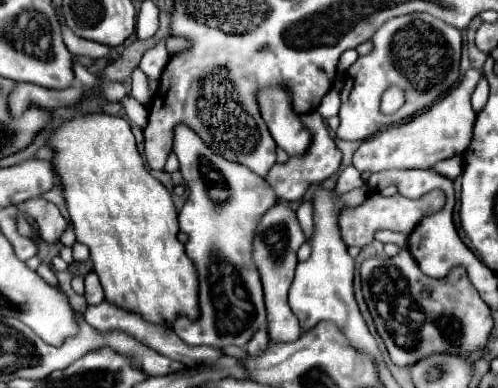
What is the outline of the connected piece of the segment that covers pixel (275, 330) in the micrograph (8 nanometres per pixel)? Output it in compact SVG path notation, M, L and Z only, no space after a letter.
M274 205L260 221L256 239L254 239L254 263L260 271L264 295L266 295L266 309L268 309L268 327L270 327L270 341L296 341L302 329L298 317L292 313L288 305L288 289L294 281L294 269L298 265L296 253L300 245L306 243L306 235L300 229L296 213L286 205Z

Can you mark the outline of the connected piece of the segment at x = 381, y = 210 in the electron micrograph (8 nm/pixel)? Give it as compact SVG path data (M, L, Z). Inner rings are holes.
M436 191L436 193L428 193L422 199L408 199L402 195L392 195L392 197L384 197L380 193L368 195L368 199L356 207L356 209L346 209L340 215L340 231L342 231L342 239L346 245L368 245L374 239L374 233L378 229L390 229L390 231L402 231L408 233L414 229L414 225L426 215L432 213L436 209L440 209L444 203L444 193Z

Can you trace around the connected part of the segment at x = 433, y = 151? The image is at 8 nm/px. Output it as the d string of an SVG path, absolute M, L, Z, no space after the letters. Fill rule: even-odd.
M468 69L458 87L442 101L426 109L422 115L402 125L388 125L370 139L364 139L354 153L354 167L364 173L376 173L386 169L430 169L442 159L450 159L468 149L473 137L476 113L472 111L470 97L482 77L480 69Z

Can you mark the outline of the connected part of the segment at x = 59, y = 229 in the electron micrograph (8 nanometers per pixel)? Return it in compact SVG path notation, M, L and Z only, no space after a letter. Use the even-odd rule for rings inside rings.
M30 199L22 205L18 205L20 213L32 215L32 219L40 227L40 235L46 243L58 243L60 235L70 227L70 223L60 215L58 207L44 199Z

